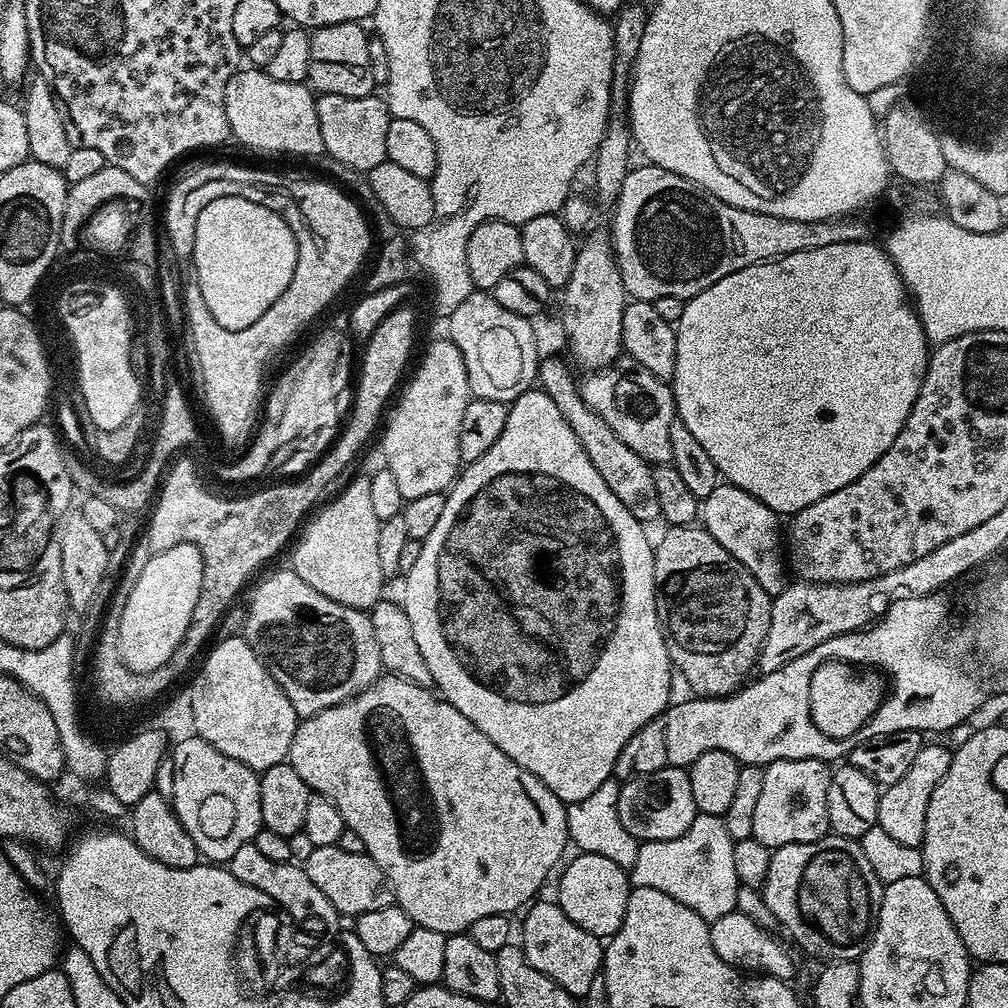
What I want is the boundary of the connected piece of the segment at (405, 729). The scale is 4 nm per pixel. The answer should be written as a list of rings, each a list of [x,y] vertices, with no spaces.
[[[381,675],[380,679],[370,685],[365,692],[351,696],[349,700],[343,700],[341,704],[330,706],[318,714],[301,719],[297,723],[296,733],[288,751],[287,763],[291,764],[294,770],[298,770],[302,782],[306,782],[309,790],[317,796],[324,796],[330,802],[334,802],[334,806],[338,806],[338,814],[342,814],[344,826],[355,830],[362,837],[364,851],[368,853],[370,859],[378,862],[382,874],[392,888],[395,903],[418,928],[438,930],[445,934],[464,934],[478,918],[513,914],[512,912],[516,911],[519,913],[541,895],[540,887],[547,882],[552,871],[553,873],[557,871],[558,865],[565,859],[564,847],[569,847],[570,844],[568,809],[563,800],[559,800],[537,776],[530,774],[530,770],[518,766],[514,758],[502,754],[502,750],[498,750],[498,746],[490,742],[490,738],[486,738],[486,734],[482,734],[482,730],[478,730],[478,726],[474,726],[474,722],[470,722],[466,714],[459,712],[435,691],[414,686],[414,682],[401,676]]]

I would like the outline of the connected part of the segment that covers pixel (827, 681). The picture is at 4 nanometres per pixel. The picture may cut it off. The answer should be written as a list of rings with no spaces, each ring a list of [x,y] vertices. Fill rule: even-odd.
[[[847,664],[823,668],[823,671],[816,673],[815,683],[812,684],[813,720],[817,727],[823,726],[824,732],[836,731],[838,734],[852,737],[856,734],[855,730],[862,730],[866,722],[876,715],[881,698],[885,694],[885,679],[875,671],[856,671]]]

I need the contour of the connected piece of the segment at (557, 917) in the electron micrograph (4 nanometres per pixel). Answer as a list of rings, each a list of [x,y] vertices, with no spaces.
[[[537,899],[523,913],[524,925],[520,928],[518,943],[524,949],[526,962],[530,962],[534,970],[546,974],[546,978],[554,978],[554,982],[558,982],[558,986],[562,986],[562,990],[566,990],[571,996],[583,998],[586,990],[590,990],[594,983],[594,978],[601,975],[604,967],[604,944],[601,937],[570,922],[559,904],[544,899]]]

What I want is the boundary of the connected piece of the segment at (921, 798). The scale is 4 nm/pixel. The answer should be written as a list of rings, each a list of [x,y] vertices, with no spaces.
[[[940,742],[925,743],[924,748],[918,750],[910,770],[906,770],[906,774],[902,774],[898,782],[887,785],[881,791],[876,822],[879,828],[886,830],[886,834],[890,834],[890,838],[903,842],[905,846],[920,848],[923,845],[926,834],[926,806],[930,806],[930,794],[934,794],[938,782],[942,782],[946,770],[950,770],[952,753],[953,749],[944,747]]]

